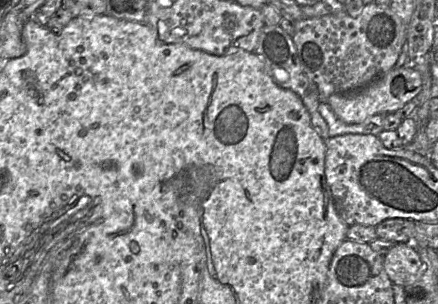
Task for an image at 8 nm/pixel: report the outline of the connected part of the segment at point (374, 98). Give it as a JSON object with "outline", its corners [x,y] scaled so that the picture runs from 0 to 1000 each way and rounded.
{"outline":[[[936,217],[900,220],[838,283],[785,309],[758,309],[744,339],[765,382],[792,408],[817,408],[858,375],[900,372],[961,299],[959,240]]]}

